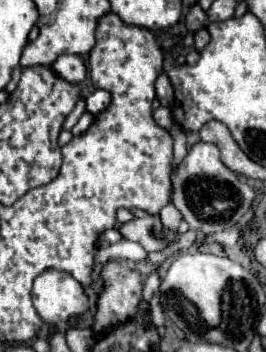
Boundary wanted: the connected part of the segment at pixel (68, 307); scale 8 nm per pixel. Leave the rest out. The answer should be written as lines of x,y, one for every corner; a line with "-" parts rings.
47,269
33,283
33,305
45,323
69,323
75,315
87,311
89,301
83,293
83,287
69,273

